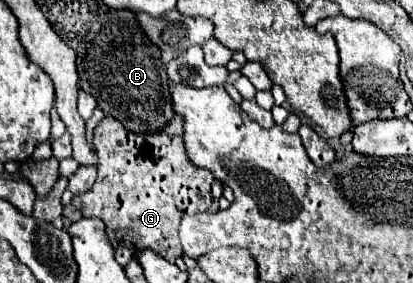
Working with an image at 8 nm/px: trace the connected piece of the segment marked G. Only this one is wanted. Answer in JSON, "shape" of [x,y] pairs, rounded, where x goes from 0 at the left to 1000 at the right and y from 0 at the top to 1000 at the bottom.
{"shape":[[[257,410],[228,452],[228,523],[237,544],[237,629],[223,671],[184,686],[174,721],[208,770],[242,770],[271,869],[305,869],[329,905],[339,883],[373,883],[407,926],[441,905],[431,799],[450,756],[499,749],[513,721],[508,657],[518,622],[475,594],[446,530],[441,417],[421,410],[392,466],[334,481],[305,466],[295,431]]]}

